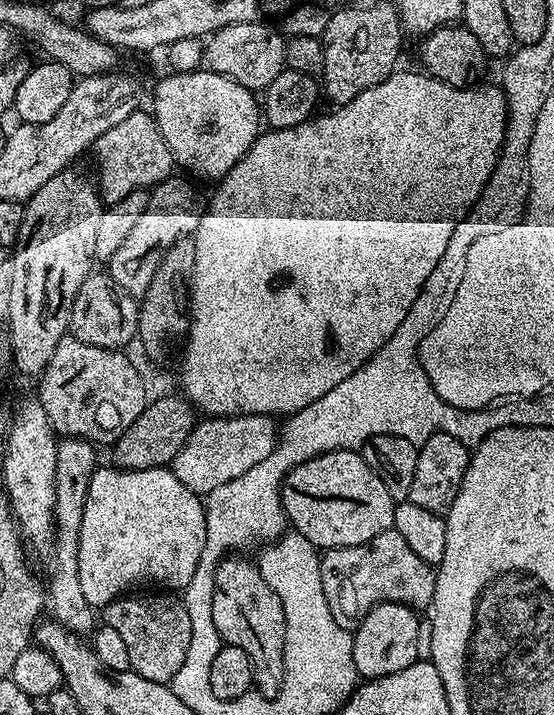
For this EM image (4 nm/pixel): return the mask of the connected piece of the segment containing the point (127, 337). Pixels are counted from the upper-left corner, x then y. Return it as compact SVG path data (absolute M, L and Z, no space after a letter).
M96 270L88 275L76 295L68 323L70 335L90 346L124 350L128 343L137 339L138 300L128 292L118 291L112 277L100 272Z

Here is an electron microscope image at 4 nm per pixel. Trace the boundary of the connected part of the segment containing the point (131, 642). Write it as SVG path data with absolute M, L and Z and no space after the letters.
M124 594L119 599L112 600L109 604L102 608L102 620L103 623L114 626L114 631L119 634L125 642L128 653L130 654L130 669L141 675L142 678L149 679L150 682L156 682L165 685L171 685L174 674L178 674L178 669L182 667L182 662L186 662L186 650L190 650L190 614L186 614L186 606L183 599L174 597L172 594L164 594L168 596L132 596L134 594Z

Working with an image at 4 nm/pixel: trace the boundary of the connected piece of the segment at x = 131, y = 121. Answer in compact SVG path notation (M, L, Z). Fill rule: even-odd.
M137 110L98 137L94 145L96 168L100 171L98 191L105 205L122 202L126 194L139 188L149 190L173 175L174 161L166 139L156 125L155 118L147 111Z

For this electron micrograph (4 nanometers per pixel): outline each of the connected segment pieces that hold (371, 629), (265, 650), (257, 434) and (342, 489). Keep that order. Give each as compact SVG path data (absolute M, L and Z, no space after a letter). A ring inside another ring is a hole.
M379 604L369 610L366 618L360 620L352 638L357 677L364 680L377 680L386 674L398 674L398 670L406 670L406 666L415 664L417 660L421 659L422 636L420 640L420 620L416 616L419 616L417 609L408 608L405 604Z
M232 554L221 560L216 567L216 581L214 582L214 626L218 630L224 644L236 644L246 654L252 663L252 683L255 691L264 697L278 695L283 684L284 676L284 631L286 618L282 614L282 602L270 586L266 586L266 578L262 578L259 567L252 564L240 554Z
M214 416L204 418L192 429L186 446L182 446L182 450L172 460L170 471L176 475L178 482L182 482L182 486L186 486L186 490L197 494L207 494L218 490L218 486L226 486L226 482L234 482L234 478L242 478L242 474L246 474L246 470L251 470L254 466L258 466L258 462L270 458L270 454L276 449L277 439L278 424L271 416Z
M343 448L310 458L299 464L293 472L289 472L280 485L280 505L284 507L287 523L298 534L302 534L302 538L306 538L316 548L327 550L365 544L370 542L370 538L378 538L378 534L393 531L397 501L393 500L390 490L386 490L382 478L378 478L378 474L374 474L374 470L366 466L359 451Z

